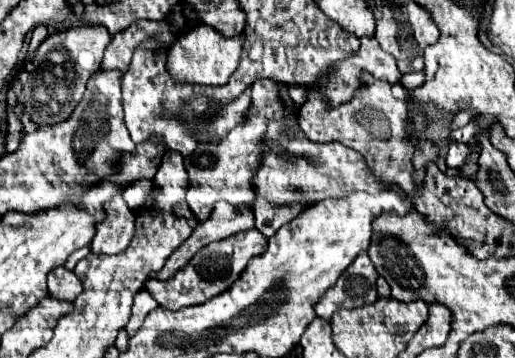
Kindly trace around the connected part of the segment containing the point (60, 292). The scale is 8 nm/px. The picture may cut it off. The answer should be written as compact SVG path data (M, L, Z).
M56 267L48 273L48 291L52 297L62 301L74 301L82 291L80 279L66 267Z

